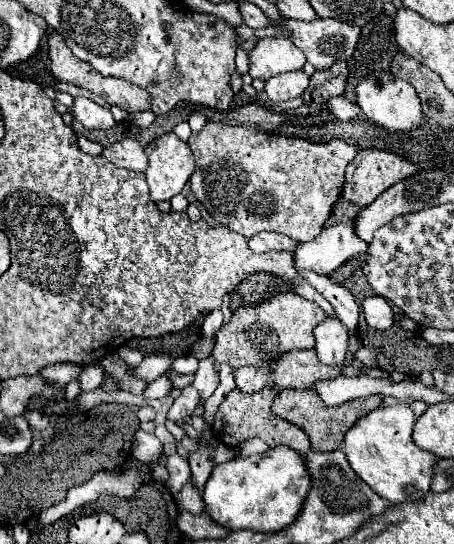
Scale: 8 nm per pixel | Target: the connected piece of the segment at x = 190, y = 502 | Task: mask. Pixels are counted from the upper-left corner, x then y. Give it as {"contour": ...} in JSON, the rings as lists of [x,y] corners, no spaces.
{"contour":[[[188,480],[186,486],[182,486],[182,490],[176,494],[176,502],[180,508],[188,510],[188,512],[202,512],[204,510],[204,502],[202,502],[202,494],[200,490],[194,486],[194,480]]]}

